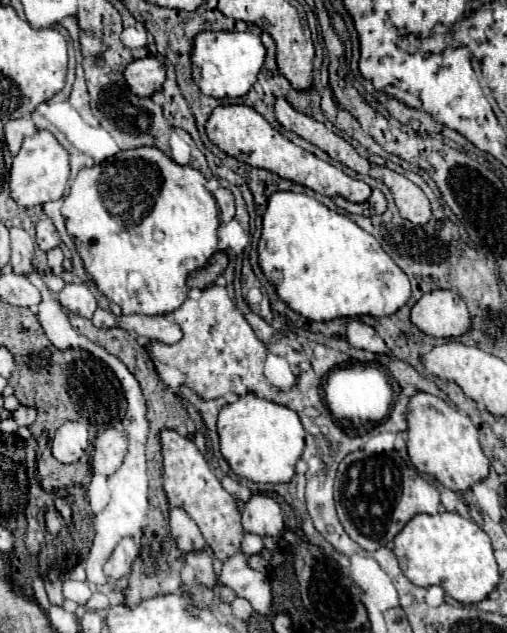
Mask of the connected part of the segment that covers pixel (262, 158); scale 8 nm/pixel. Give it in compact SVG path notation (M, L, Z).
M222 105L216 107L206 123L206 133L210 137L210 141L214 145L218 145L224 153L232 155L238 161L244 161L252 167L260 167L260 169L268 169L276 175L280 175L282 179L288 179L292 183L304 185L320 195L328 195L328 197L336 197L342 195L344 199L352 201L352 203L364 203L372 189L368 183L360 181L360 179L352 179L346 173L342 173L342 169L330 165L324 159L318 159L314 153L304 151L302 147L294 145L292 141L288 141L282 133L278 133L258 111L254 111L252 107L246 105Z

